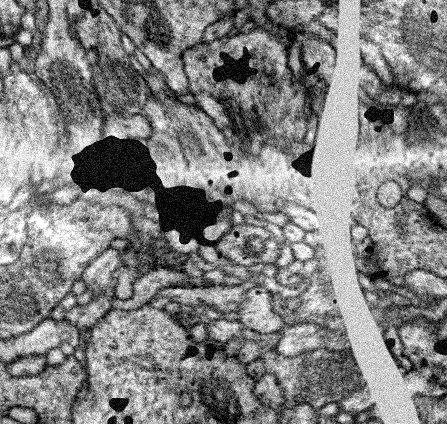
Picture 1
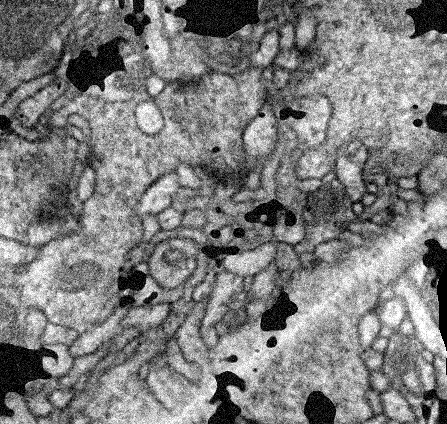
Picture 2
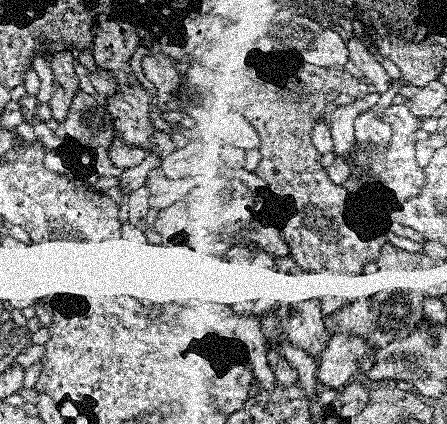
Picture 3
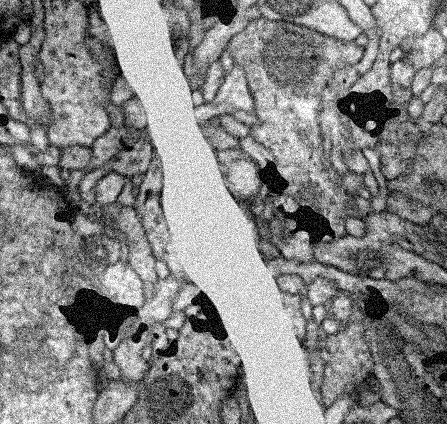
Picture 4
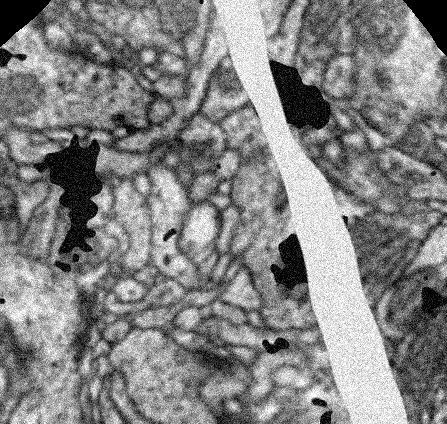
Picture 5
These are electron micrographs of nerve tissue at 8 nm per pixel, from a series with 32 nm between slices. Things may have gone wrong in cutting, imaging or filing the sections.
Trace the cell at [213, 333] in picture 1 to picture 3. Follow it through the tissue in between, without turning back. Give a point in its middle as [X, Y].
[138, 200]

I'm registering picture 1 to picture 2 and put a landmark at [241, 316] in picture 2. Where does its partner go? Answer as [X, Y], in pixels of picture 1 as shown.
[190, 321]

